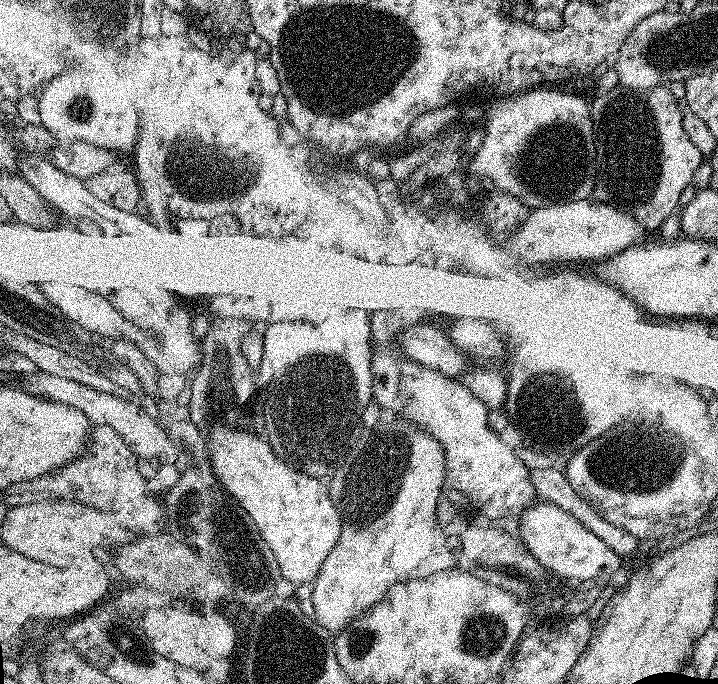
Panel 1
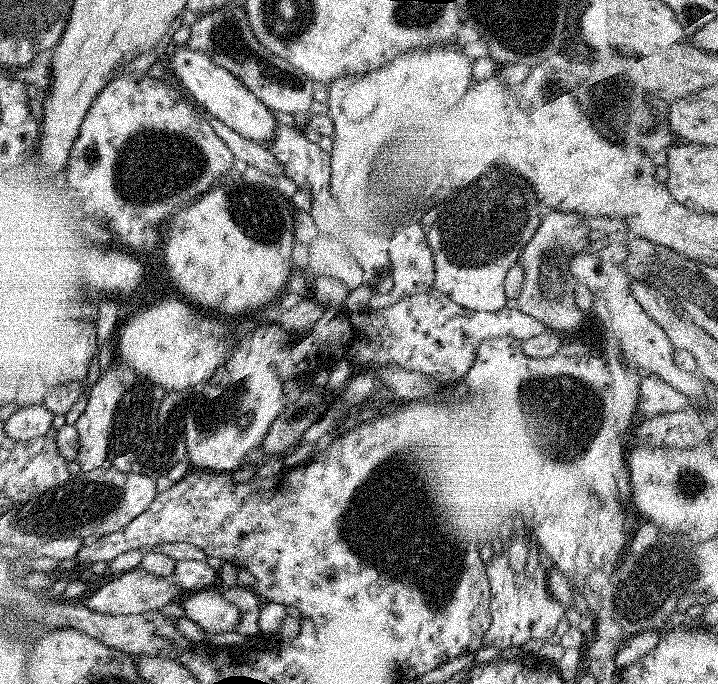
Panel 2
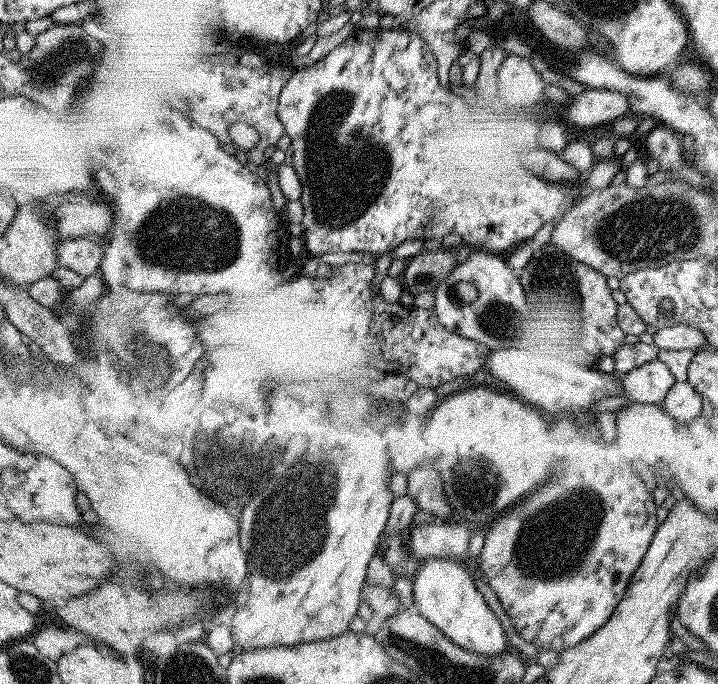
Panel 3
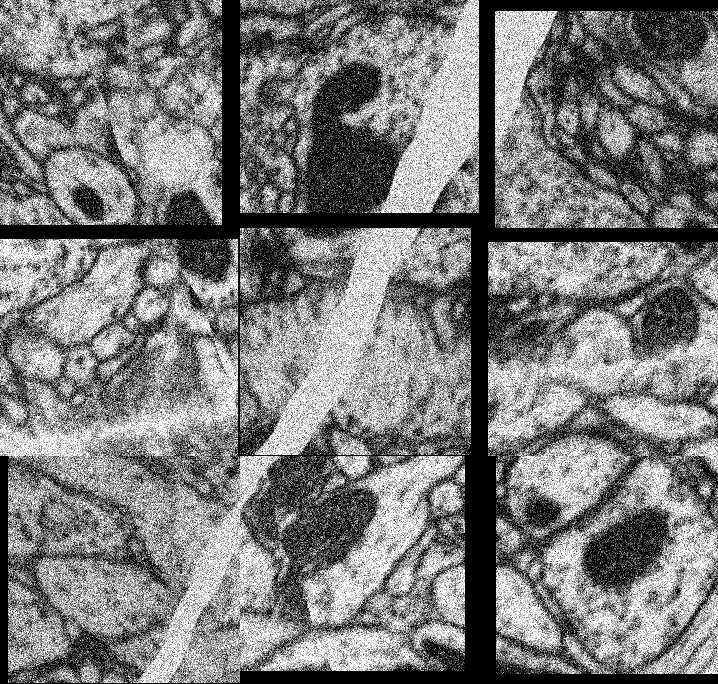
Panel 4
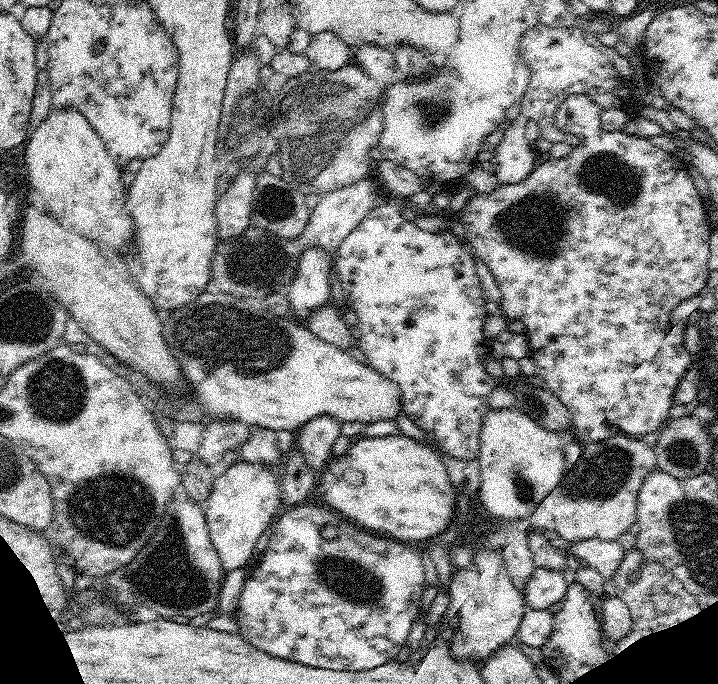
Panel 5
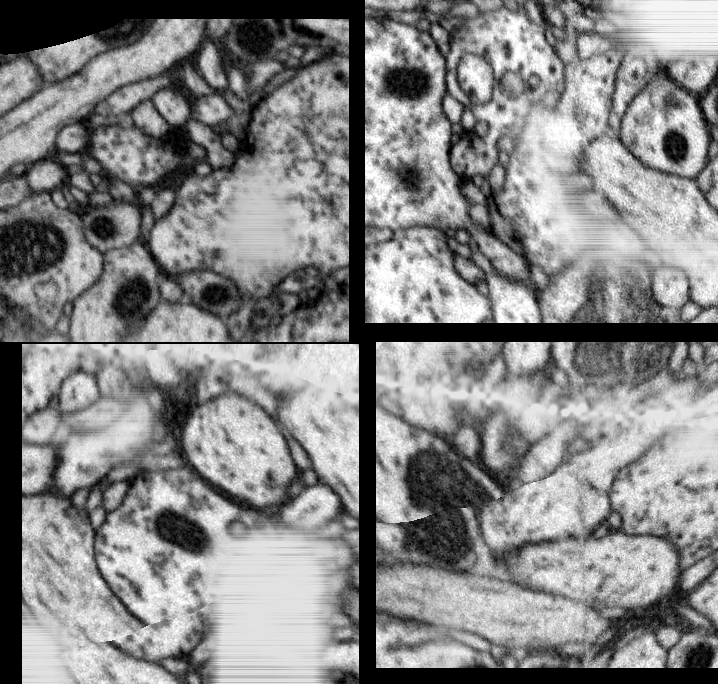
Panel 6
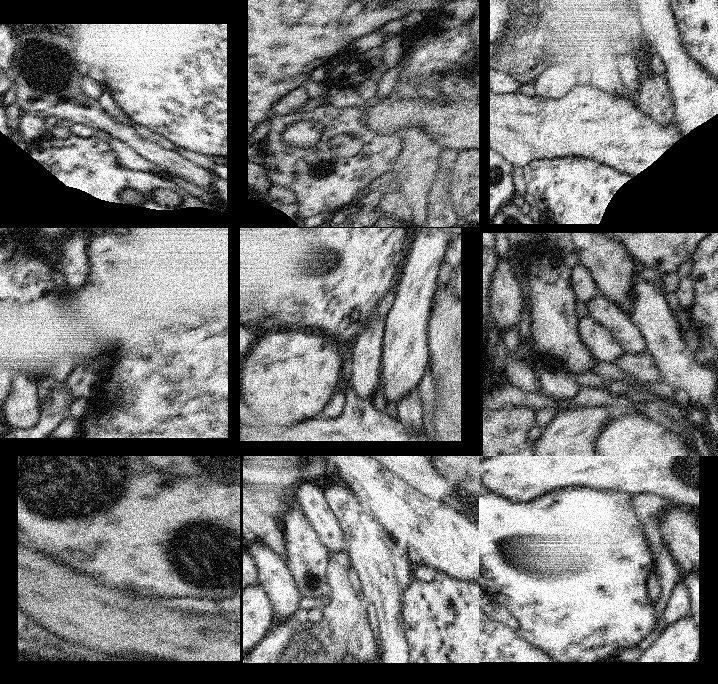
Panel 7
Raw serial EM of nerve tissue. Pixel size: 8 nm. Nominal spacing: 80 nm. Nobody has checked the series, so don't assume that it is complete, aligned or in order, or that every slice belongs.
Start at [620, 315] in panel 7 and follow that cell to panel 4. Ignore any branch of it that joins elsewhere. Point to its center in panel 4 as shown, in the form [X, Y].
[661, 422]

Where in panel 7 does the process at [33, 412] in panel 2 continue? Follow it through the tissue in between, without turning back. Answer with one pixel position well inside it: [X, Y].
[506, 296]

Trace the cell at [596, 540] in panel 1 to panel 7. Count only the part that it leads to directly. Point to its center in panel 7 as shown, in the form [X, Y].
[404, 352]

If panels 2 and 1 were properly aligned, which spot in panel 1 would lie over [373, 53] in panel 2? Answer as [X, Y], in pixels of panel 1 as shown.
[392, 597]

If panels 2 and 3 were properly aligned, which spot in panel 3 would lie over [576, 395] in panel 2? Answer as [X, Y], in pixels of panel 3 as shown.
[171, 257]

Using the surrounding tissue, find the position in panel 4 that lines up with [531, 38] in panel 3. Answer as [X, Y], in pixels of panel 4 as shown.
[616, 91]

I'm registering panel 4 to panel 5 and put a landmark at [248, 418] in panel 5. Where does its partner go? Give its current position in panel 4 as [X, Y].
[396, 550]

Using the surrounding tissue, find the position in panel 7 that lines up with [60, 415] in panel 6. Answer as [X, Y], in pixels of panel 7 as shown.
[591, 309]

